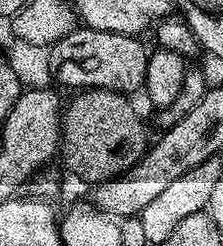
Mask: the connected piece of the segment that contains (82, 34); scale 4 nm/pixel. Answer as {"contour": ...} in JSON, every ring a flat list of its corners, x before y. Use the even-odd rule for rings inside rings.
{"contour":[[82,25,51,43,47,57,51,80,59,88,89,89,99,87,109,91,141,92,146,85,148,47,141,38,120,33,97,31],[62,86,62,87,61,87]]}

